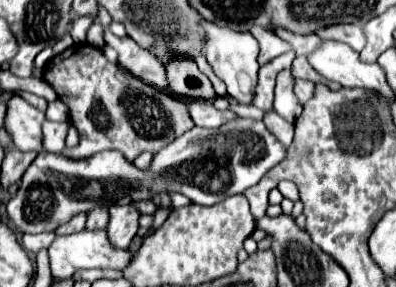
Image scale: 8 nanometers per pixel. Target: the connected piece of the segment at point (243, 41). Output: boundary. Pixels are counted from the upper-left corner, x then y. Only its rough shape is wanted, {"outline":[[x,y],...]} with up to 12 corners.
{"outline":[[205,19],[205,57],[227,93],[251,103],[257,39]]}

